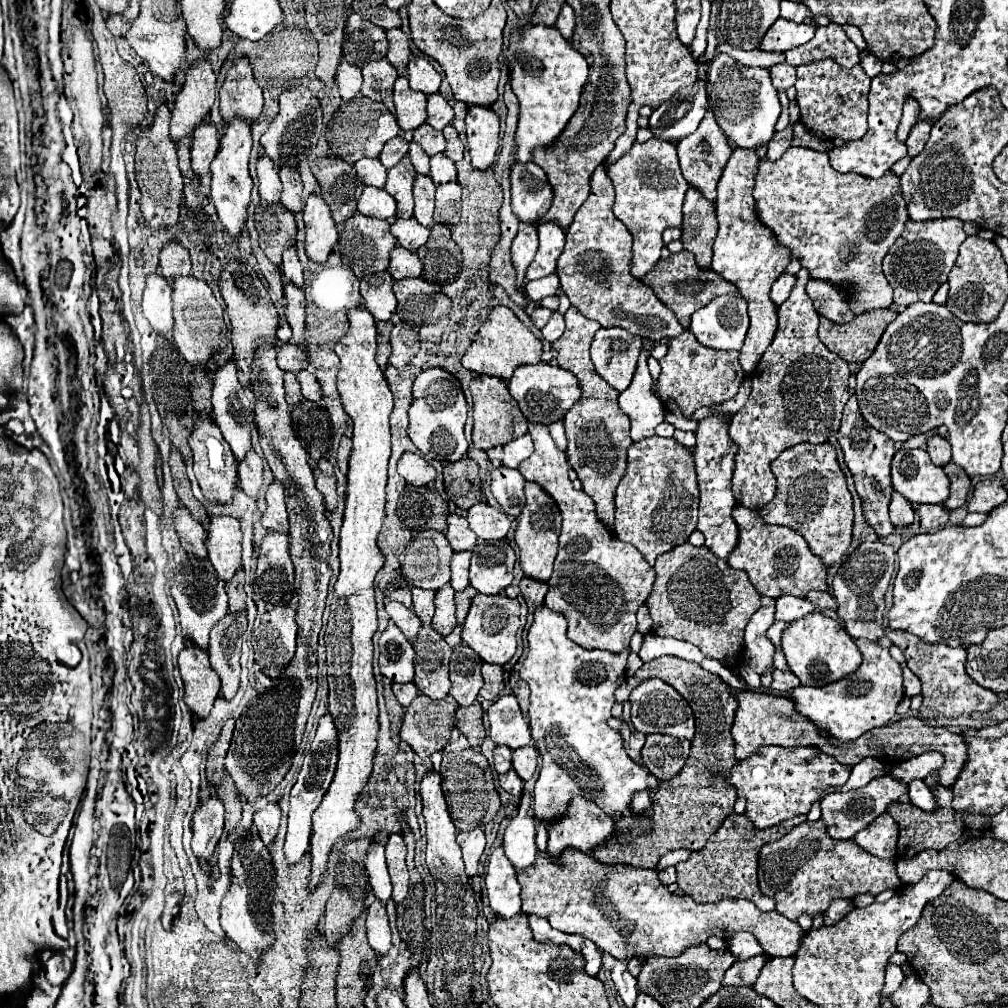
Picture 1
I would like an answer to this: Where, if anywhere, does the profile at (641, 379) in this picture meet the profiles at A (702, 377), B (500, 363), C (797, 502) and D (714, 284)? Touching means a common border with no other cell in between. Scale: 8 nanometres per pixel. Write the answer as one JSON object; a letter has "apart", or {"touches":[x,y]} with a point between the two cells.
{"A":{"touches":[658,397]},"B":"apart","C":"apart","D":"apart"}

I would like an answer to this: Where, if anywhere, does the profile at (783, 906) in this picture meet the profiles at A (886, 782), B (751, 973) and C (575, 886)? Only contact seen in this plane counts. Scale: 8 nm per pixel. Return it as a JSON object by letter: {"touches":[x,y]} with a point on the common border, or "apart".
{"A":{"touches":[829,834]},"B":"apart","C":{"touches":[785,916]}}

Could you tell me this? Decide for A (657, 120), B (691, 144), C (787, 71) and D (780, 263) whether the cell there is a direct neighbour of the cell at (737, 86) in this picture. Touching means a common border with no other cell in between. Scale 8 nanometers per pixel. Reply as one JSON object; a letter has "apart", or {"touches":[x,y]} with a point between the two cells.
{"A":{"touches":[707,96]},"B":{"touches":[720,127]},"C":{"touches":[771,81]},"D":{"touches":[743,147]}}

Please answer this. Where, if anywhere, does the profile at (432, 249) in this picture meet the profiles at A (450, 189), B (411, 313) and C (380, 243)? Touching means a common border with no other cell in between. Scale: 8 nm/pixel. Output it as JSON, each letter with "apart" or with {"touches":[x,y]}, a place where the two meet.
{"A":{"touches":[442,223]},"B":{"touches":[429,282]},"C":"apart"}

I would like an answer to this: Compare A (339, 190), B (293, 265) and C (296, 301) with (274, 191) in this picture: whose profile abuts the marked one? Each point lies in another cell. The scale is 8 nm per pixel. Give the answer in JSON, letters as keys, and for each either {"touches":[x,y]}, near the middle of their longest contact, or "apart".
{"A":"apart","B":"apart","C":"apart"}

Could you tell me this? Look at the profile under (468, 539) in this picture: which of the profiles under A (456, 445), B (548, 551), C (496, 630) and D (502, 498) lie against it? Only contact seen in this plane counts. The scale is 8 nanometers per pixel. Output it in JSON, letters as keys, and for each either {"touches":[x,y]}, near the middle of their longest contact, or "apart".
{"A":"apart","B":"apart","C":"apart","D":"apart"}

